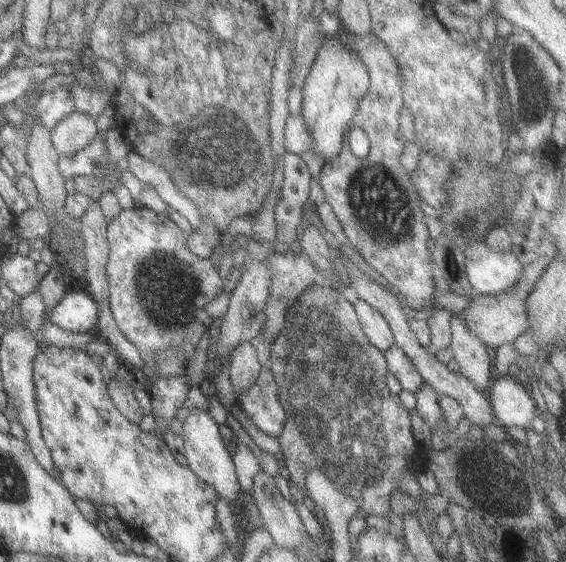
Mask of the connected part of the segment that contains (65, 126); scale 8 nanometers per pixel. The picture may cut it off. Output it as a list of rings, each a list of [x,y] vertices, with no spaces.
[[[74,111],[65,116],[59,123],[50,129],[51,141],[58,154],[76,154],[91,142],[98,134],[96,118]]]

